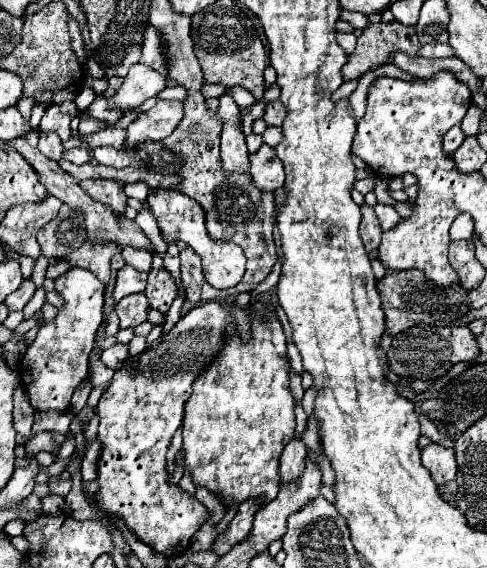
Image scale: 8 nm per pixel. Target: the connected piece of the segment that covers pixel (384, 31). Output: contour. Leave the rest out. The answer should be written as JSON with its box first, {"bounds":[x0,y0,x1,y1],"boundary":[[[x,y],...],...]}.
{"bounds":[342,21,420,81],"boundary":[[[400,21],[368,23],[368,27],[358,37],[356,49],[348,55],[348,61],[342,67],[342,77],[344,77],[344,81],[360,79],[372,67],[388,63],[394,53],[406,53],[408,57],[418,57],[418,51],[420,51],[420,43],[418,43],[418,35],[416,35],[416,27],[414,25],[402,25]]]}

